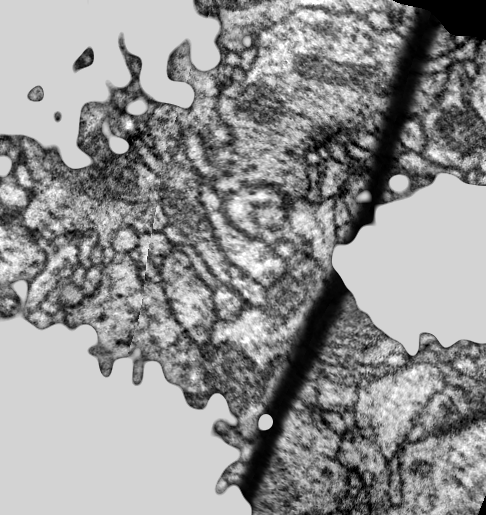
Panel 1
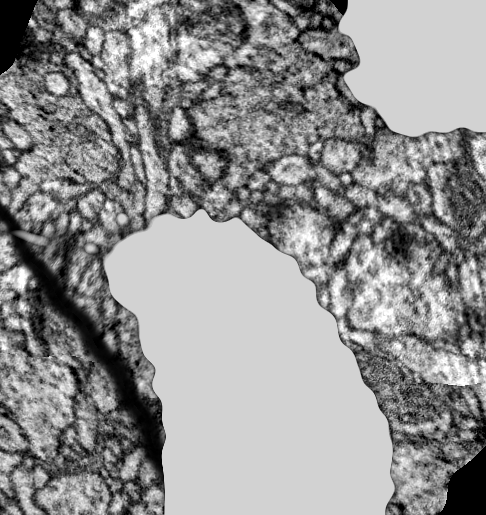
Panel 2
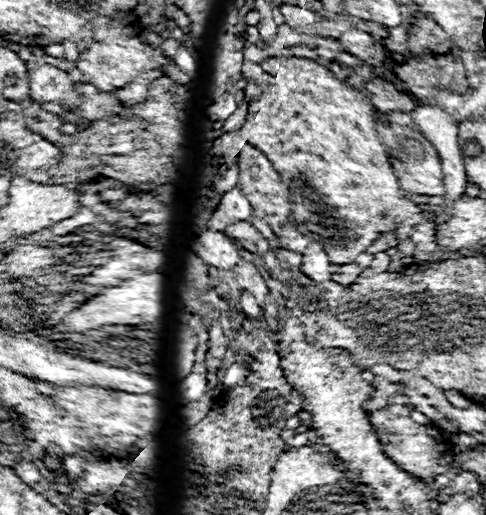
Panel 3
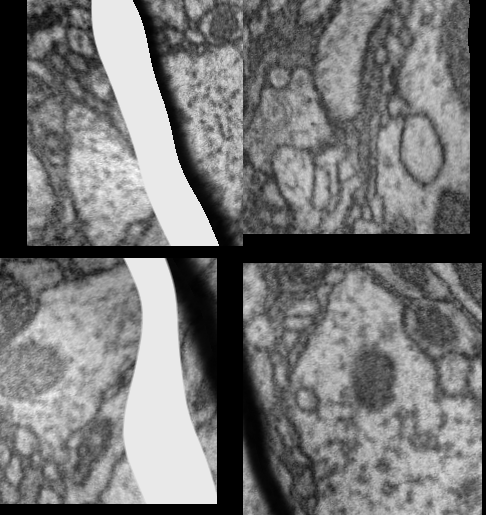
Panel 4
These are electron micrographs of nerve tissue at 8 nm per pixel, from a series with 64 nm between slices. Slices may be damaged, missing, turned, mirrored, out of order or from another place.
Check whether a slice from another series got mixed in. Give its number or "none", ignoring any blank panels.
4

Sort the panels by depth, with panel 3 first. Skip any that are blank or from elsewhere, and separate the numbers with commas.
3, 1, 2

